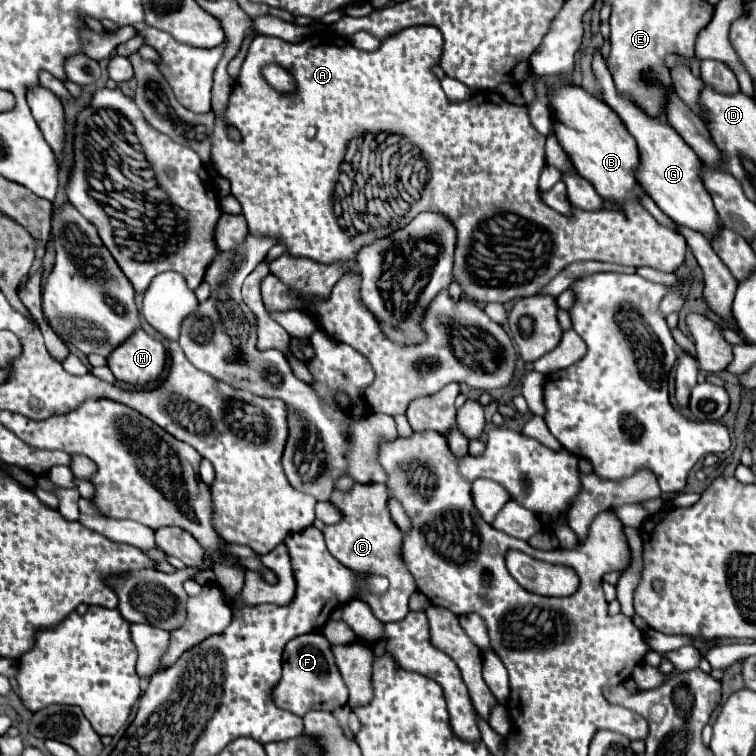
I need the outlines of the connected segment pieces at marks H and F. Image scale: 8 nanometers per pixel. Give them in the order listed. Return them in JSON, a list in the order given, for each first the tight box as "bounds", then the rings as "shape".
[{"bounds":[108,331,166,387],"shape":[[[136,331],[108,357],[108,367],[118,383],[144,387],[156,381],[166,365],[166,347],[144,331]]]},{"bounds":[272,633,348,717],"shape":[[[306,633],[284,647],[284,661],[282,661],[282,679],[272,689],[272,699],[278,703],[280,709],[286,709],[298,717],[304,717],[308,711],[332,711],[340,705],[346,705],[348,691],[342,683],[340,671],[330,655],[330,643],[322,633]]]}]

